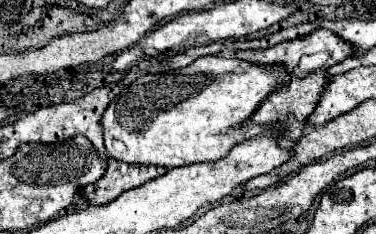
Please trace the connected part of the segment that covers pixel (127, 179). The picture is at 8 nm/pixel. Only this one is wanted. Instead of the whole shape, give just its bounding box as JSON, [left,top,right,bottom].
[79,158,167,206]

